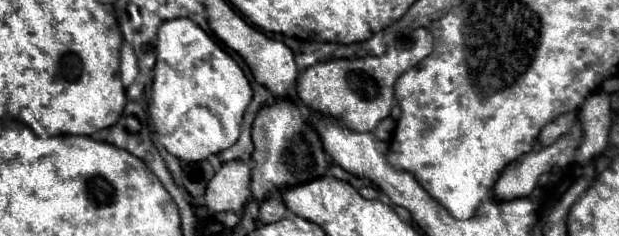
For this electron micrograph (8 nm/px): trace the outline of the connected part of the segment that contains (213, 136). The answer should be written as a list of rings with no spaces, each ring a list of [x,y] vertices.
[[[169,19],[157,31],[156,63],[148,107],[156,141],[181,161],[205,161],[239,139],[251,85],[236,61],[197,23]]]

